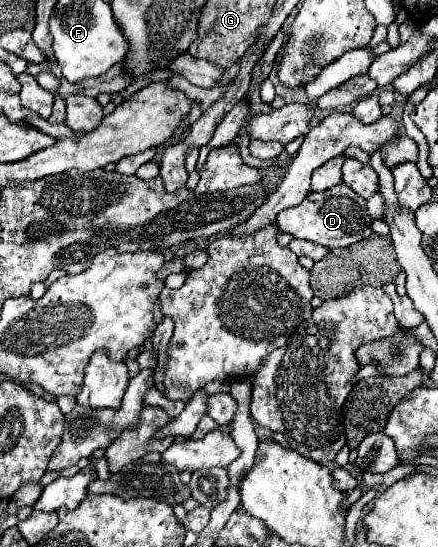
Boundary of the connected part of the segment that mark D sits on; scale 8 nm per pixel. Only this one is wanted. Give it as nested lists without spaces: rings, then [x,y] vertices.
[[[337,184],[325,192],[311,192],[299,206],[283,210],[283,214],[279,214],[277,218],[277,226],[285,234],[311,240],[325,248],[343,248],[373,236],[371,222],[373,218],[365,208],[365,198],[359,198],[359,194],[343,184]]]

